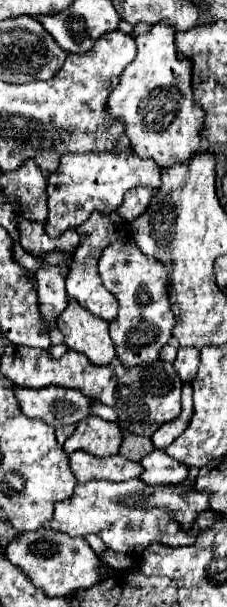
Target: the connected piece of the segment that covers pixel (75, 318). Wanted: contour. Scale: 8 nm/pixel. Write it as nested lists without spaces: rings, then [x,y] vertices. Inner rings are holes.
[[[77,302],[67,304],[57,322],[65,344],[71,350],[85,354],[93,364],[109,364],[115,358],[113,342],[109,338],[109,324],[99,322],[93,314],[87,314]]]

